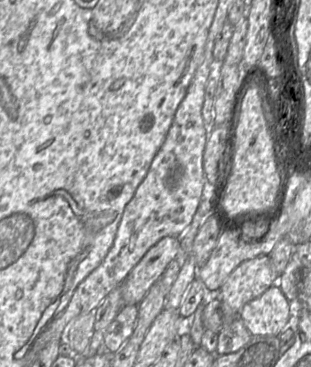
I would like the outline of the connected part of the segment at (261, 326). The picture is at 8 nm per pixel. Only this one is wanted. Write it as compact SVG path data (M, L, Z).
M278 281L259 297L246 303L238 312L251 335L277 336L286 326L290 317L290 304Z

